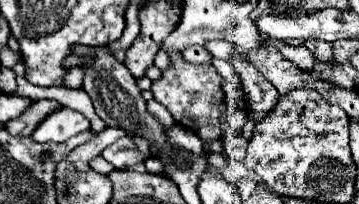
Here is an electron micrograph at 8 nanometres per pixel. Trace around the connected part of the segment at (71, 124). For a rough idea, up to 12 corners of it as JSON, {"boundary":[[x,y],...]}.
{"boundary":[[71,108],[49,114],[33,132],[37,142],[65,142],[89,131]]}

